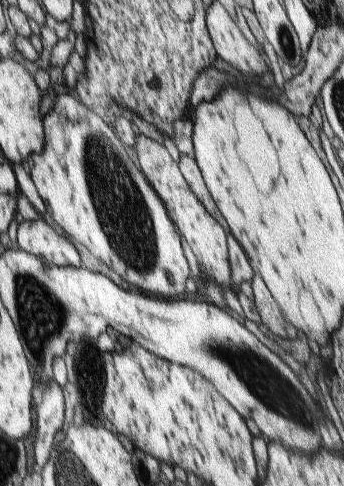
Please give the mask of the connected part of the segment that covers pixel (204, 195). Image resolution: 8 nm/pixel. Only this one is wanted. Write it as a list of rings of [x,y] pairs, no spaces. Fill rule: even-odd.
[[[180,154],[179,160],[179,168],[181,170],[181,174],[185,177],[187,184],[189,184],[189,188],[192,188],[192,191],[196,193],[197,198],[201,204],[204,204],[204,207],[208,209],[209,214],[225,228],[225,233],[230,234],[231,230],[225,218],[221,214],[219,208],[215,204],[205,181],[203,180],[203,175],[197,166],[196,160],[194,157],[189,158],[189,156],[185,156],[185,154]]]

